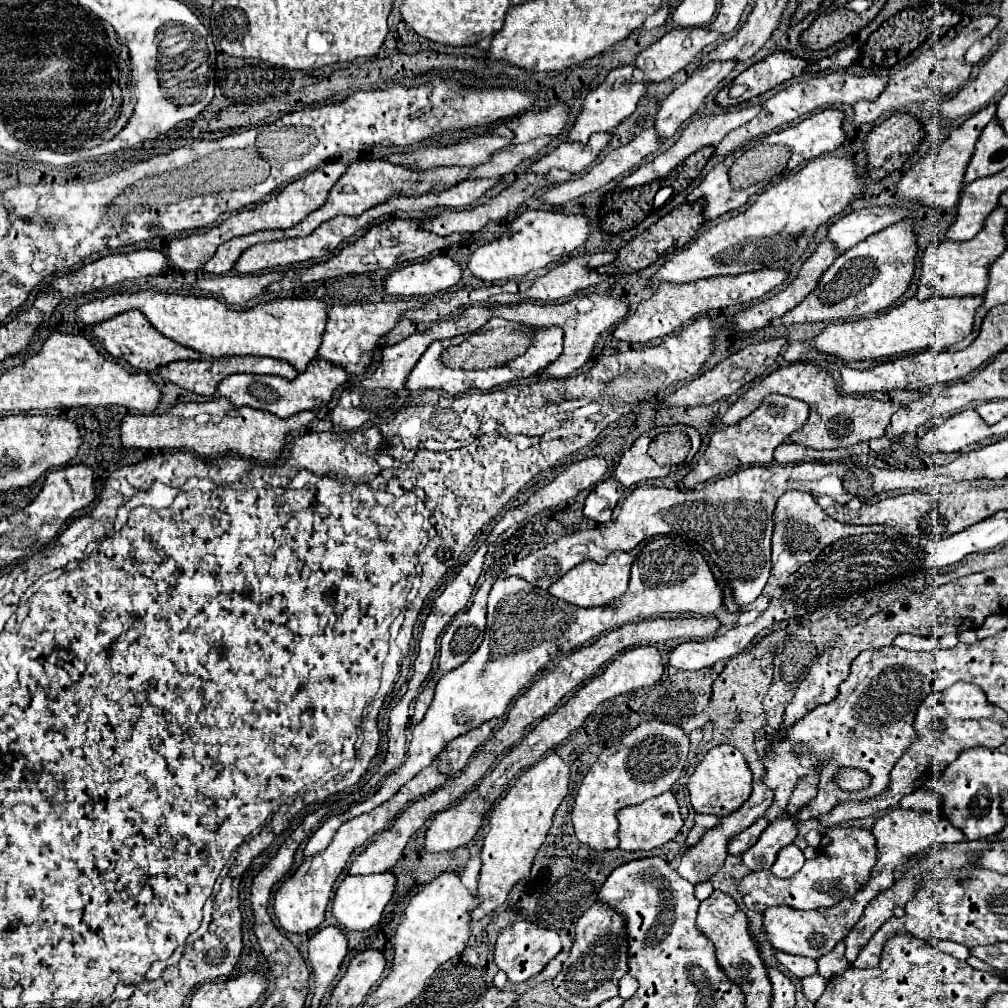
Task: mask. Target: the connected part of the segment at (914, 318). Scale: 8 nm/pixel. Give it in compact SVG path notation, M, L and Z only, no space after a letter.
M934 295L926 301L912 297L912 299L906 299L898 307L892 307L884 315L828 325L814 339L814 347L818 351L838 355L846 361L884 359L884 357L896 357L902 353L912 353L912 351L930 349L930 347L934 347L936 351L948 349L950 345L968 337L968 333L972 331L972 325L974 325L974 315L976 315L978 307L982 305L982 301L984 301L982 297L972 297L972 295L968 295L968 297Z

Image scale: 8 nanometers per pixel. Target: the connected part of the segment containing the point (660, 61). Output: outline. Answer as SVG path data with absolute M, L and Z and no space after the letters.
M686 27L686 29L674 29L670 33L666 33L658 43L654 43L652 47L644 49L638 59L636 59L636 79L640 81L664 81L668 77L672 77L674 73L678 73L680 69L684 69L690 61L694 61L694 57L710 43L718 41L722 35L714 33L708 27Z

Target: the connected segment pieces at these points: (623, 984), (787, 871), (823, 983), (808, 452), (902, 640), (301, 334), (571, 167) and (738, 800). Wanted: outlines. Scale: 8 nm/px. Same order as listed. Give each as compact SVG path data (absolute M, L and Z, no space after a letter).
M624 975L624 979L620 979L620 997L622 999L630 999L638 989L638 981L632 975Z
M792 843L792 845L786 845L780 853L778 853L778 859L776 863L772 865L772 873L776 877L792 877L794 873L798 873L804 865L804 853Z
M814 977L814 978L803 978L801 980L803 987L803 994L806 999L816 1002L818 997L824 993L824 989L828 984L828 980L824 977Z
M782 443L774 453L774 461L780 465L800 463L800 461L824 461L824 451L816 451L796 443Z
M898 635L892 645L900 647L900 649L908 649L908 651L932 651L938 647L938 639L936 637L918 637L918 635Z
M140 291L130 295L110 295L100 301L84 303L76 315L86 325L108 321L128 309L138 309L144 317L172 341L196 349L204 357L224 355L262 355L290 363L304 373L308 363L318 357L324 327L328 321L328 305L320 299L276 299L252 309L230 309L216 297L166 295L156 291Z
M596 133L596 135L590 135L588 145L574 143L574 141L562 143L558 145L558 149L554 149L552 153L536 161L528 169L528 173L548 173L552 167L564 169L568 173L580 173L600 155L600 151L608 147L610 141L612 141L612 133Z
M718 745L712 747L706 757L698 763L696 771L690 775L686 785L690 793L690 803L696 813L708 813L716 817L730 815L738 811L752 793L752 773L744 761L744 755L736 751L732 745Z

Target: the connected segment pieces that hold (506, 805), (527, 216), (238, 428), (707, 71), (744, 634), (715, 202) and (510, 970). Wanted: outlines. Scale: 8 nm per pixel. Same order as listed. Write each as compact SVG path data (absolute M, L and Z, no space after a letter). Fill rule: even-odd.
M550 753L544 759L536 761L530 769L526 769L514 783L514 787L506 793L504 799L490 813L490 831L484 837L482 847L482 869L478 883L478 897L482 903L472 911L472 919L482 919L496 907L500 907L514 883L524 879L530 873L536 851L546 839L546 833L552 825L552 815L558 805L564 801L570 783L568 765L556 755Z
M526 211L511 223L512 235L492 241L470 255L468 269L484 281L502 281L512 277L524 277L530 271L542 269L558 259L566 257L574 249L582 247L590 235L586 215L570 215L560 211Z
M216 397L206 403L180 403L170 413L164 415L126 415L120 425L120 437L124 447L136 449L178 449L192 451L200 457L208 455L226 455L232 453L236 457L270 463L280 457L286 435L300 427L306 427L316 417L316 411L300 411L288 419L280 419L268 411L252 409L252 407L234 407L226 397ZM200 413L218 413L218 419L208 423L196 423L196 415Z
M710 61L704 67L698 67L692 77L674 89L662 103L656 115L656 129L664 139L674 137L686 119L690 119L698 107L704 103L708 93L730 75L738 61Z
M764 613L750 625L736 625L726 633L702 639L702 641L686 641L678 645L670 653L670 667L682 671L696 671L702 667L714 665L718 659L728 659L738 655L760 631L764 629Z
M728 155L720 165L716 165L706 179L688 195L688 201L694 203L696 199L704 199L704 215L706 219L716 219L720 215L726 215L734 209L740 209L756 191L754 187L748 189L734 189L730 185L728 169L734 163L734 155Z
M516 921L500 933L500 937L496 941L494 961L500 969L506 971L510 981L520 983L520 981L530 979L532 975L540 973L548 965L548 961L554 959L560 951L562 951L562 945L560 945L560 937L556 931L542 929L542 927L528 923L528 921Z

